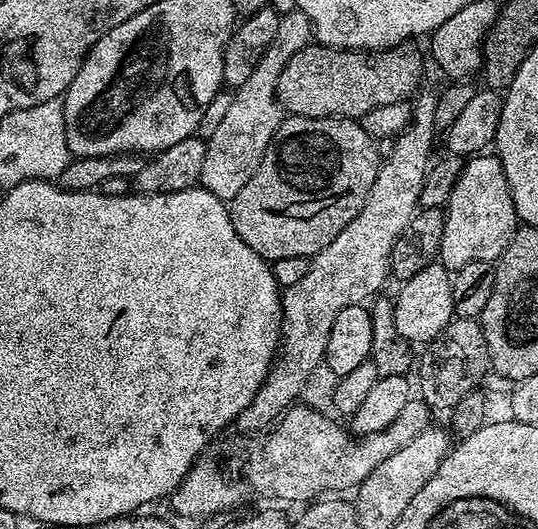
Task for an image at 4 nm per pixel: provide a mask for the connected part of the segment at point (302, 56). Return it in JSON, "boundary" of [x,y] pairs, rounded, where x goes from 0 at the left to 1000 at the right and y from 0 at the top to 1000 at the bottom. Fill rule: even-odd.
{"boundary":[[[591,83],[569,87],[526,123],[511,180],[528,210],[550,223],[671,227],[693,212],[693,204],[755,193],[781,168],[790,102],[771,87],[777,85],[751,83],[729,87],[723,95],[628,95]]]}

